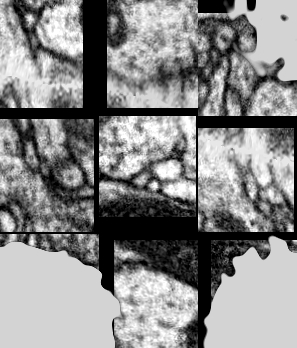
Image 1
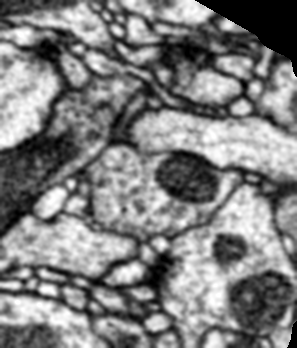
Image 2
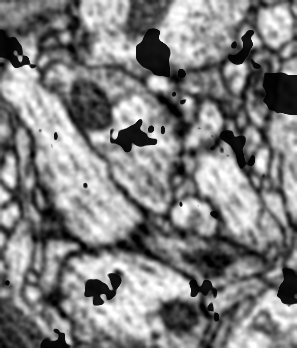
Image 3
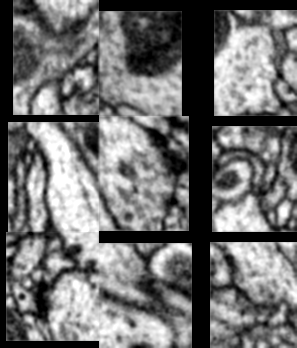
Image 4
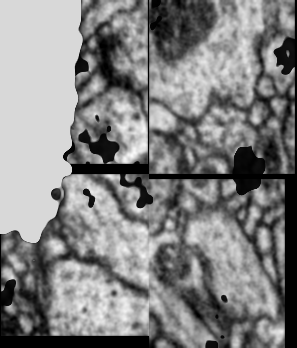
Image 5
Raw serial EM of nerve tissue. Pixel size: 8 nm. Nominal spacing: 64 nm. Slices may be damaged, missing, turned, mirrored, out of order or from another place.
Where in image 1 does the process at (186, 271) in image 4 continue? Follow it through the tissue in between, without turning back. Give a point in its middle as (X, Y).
(183, 190)

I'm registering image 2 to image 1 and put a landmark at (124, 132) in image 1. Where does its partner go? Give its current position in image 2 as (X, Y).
(137, 186)

